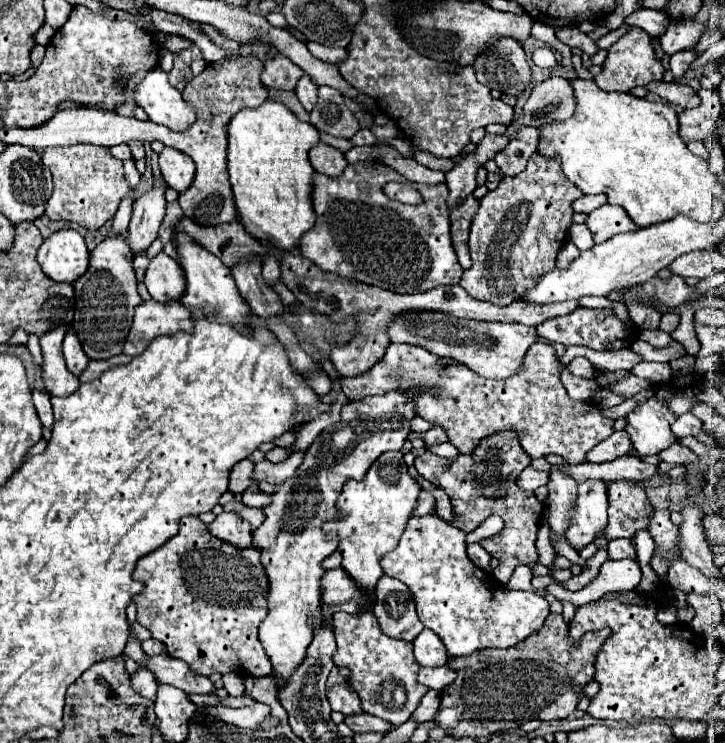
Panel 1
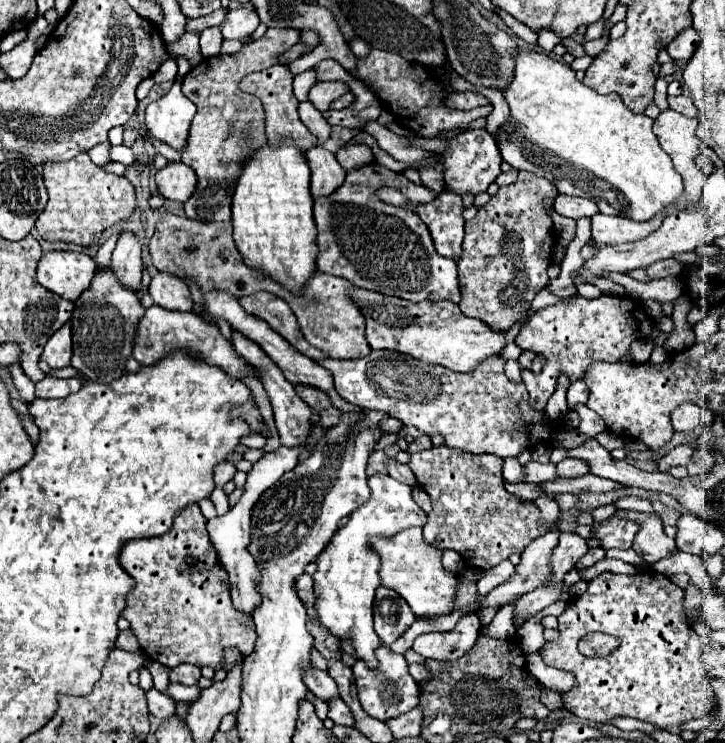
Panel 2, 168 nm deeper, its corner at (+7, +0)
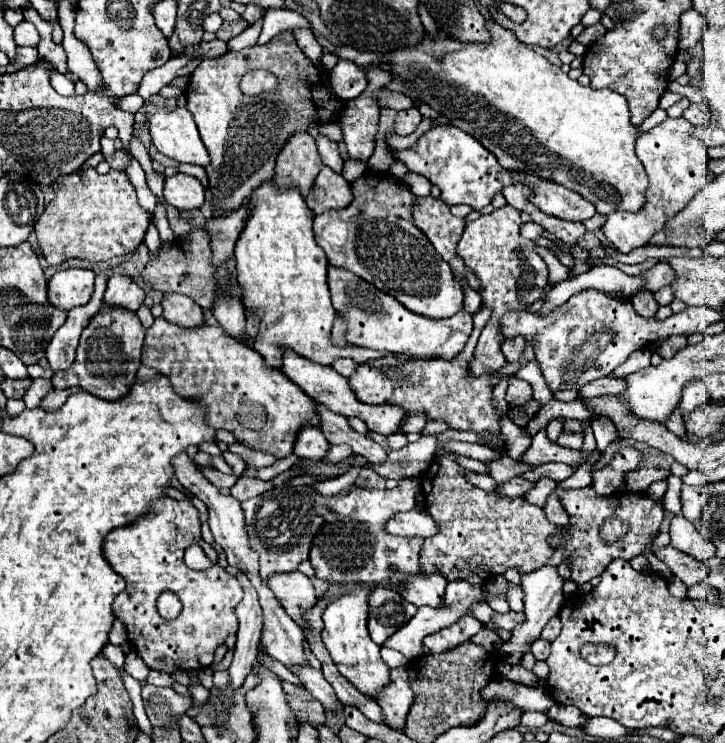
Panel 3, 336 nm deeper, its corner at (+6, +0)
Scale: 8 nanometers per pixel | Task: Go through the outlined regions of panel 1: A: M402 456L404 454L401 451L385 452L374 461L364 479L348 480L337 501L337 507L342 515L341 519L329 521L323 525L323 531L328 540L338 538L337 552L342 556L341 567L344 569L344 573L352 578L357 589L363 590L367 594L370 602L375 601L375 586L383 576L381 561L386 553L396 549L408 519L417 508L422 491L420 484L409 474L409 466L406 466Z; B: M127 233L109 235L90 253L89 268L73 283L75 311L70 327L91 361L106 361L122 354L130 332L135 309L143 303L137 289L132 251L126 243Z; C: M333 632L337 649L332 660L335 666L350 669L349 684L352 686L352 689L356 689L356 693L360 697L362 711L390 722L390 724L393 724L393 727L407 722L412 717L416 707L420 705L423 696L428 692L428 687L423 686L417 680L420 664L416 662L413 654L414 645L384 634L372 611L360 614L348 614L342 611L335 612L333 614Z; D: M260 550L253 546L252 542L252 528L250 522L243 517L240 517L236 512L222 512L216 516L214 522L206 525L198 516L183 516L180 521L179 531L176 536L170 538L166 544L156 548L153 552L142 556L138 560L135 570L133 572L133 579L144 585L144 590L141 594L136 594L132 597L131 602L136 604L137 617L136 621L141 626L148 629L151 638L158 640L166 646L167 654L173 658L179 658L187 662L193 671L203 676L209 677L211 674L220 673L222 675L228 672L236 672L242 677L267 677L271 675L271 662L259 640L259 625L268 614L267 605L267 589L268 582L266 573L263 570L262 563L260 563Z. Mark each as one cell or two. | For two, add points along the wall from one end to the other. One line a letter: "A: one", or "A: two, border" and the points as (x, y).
A: one
B: one
C: one
D: two, border (207, 525), (209, 531), (214, 536), (237, 548), (250, 547), (252, 544)

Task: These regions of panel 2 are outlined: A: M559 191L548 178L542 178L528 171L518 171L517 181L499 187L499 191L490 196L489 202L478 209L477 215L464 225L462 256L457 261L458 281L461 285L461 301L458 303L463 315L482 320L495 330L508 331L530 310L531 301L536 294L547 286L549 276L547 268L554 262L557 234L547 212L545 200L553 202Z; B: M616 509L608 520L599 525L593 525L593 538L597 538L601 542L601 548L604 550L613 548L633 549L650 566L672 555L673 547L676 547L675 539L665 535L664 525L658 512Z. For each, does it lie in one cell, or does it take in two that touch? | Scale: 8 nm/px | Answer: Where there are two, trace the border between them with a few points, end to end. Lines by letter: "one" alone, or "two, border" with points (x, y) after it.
A: one
B: two, border (613, 516), (628, 518), (637, 525), (638, 530), (632, 540), (632, 548)

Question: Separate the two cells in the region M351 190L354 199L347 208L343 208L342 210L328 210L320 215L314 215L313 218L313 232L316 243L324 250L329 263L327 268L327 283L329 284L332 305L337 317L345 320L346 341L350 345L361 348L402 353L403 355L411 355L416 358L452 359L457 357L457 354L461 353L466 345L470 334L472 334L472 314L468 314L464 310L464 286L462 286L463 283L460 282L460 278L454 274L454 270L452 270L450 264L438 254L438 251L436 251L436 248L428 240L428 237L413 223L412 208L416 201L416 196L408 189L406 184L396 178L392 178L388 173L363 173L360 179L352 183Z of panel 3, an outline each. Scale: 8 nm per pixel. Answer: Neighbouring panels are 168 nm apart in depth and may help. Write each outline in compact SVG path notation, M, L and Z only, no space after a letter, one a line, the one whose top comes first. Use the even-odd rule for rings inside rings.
M367 172L351 185L353 202L342 210L328 210L314 215L313 232L316 243L326 254L329 265L350 270L366 283L396 298L404 308L431 319L451 318L464 309L464 286L450 264L413 223L412 208L416 196L402 181L388 173Z
M332 265L327 268L327 283L337 317L345 320L345 338L350 345L416 358L452 359L461 353L472 334L472 314L464 309L451 318L425 318L410 312L396 298L366 283L354 272Z

